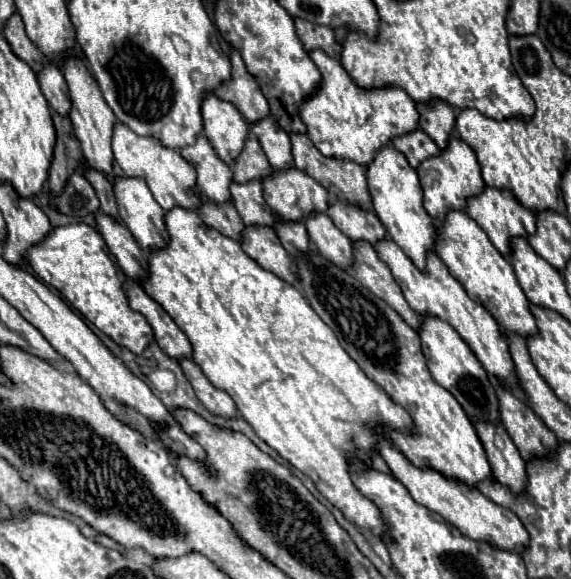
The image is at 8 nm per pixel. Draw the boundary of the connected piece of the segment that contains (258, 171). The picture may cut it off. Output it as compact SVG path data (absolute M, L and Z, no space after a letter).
M249 137L243 145L243 151L235 159L233 165L233 179L237 183L245 183L247 179L261 179L271 171L271 165L259 145L257 139Z

